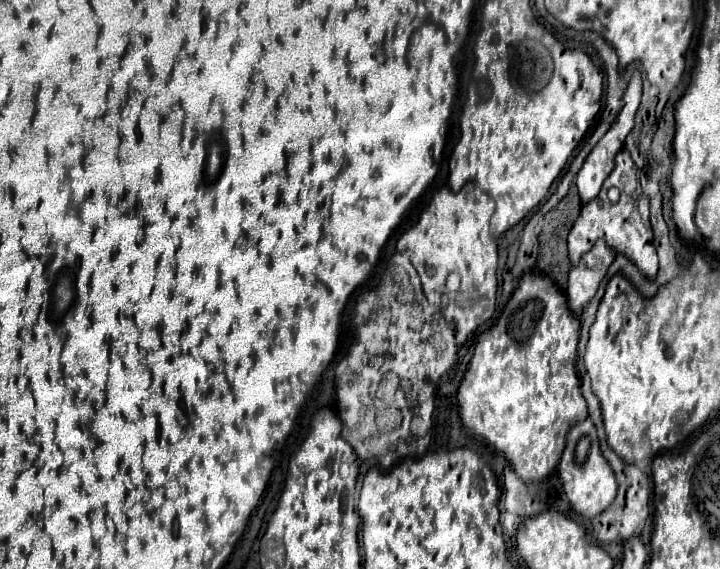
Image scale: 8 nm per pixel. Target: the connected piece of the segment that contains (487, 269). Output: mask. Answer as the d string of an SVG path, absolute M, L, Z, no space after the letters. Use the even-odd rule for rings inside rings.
M471 182L457 194L443 188L433 196L417 226L403 232L397 240L397 252L411 252L413 256L413 266L419 272L427 300L441 312L445 322L455 326L457 344L463 344L467 336L495 312L497 242L489 232L493 212L493 198ZM453 274L459 274L455 286L449 284Z

